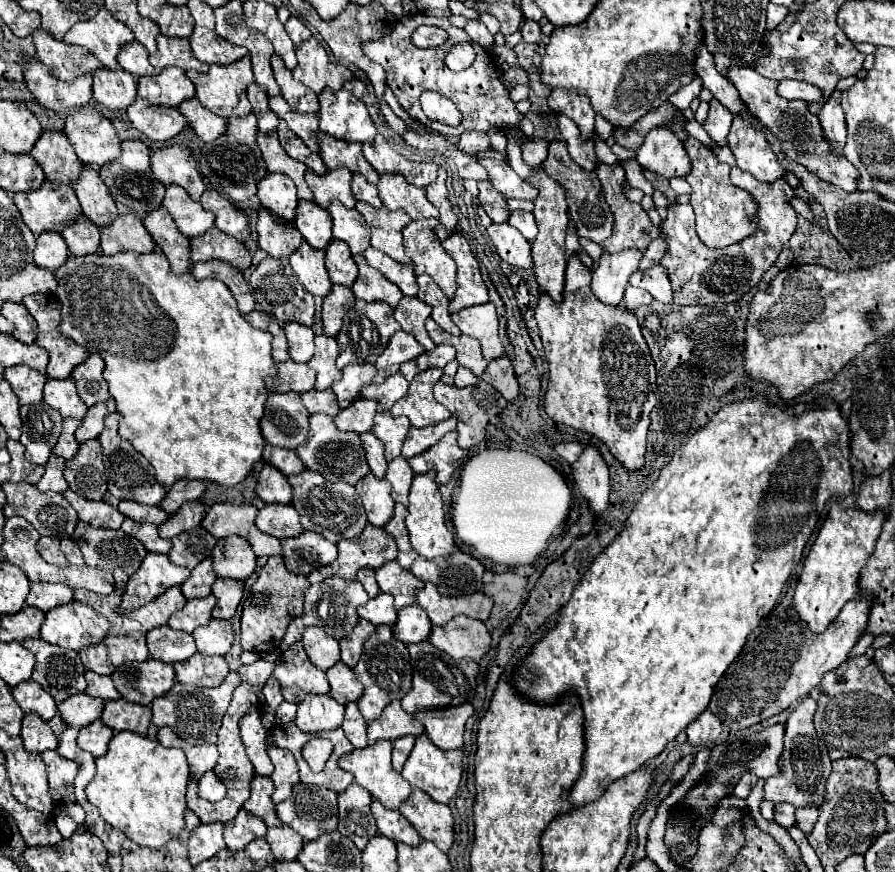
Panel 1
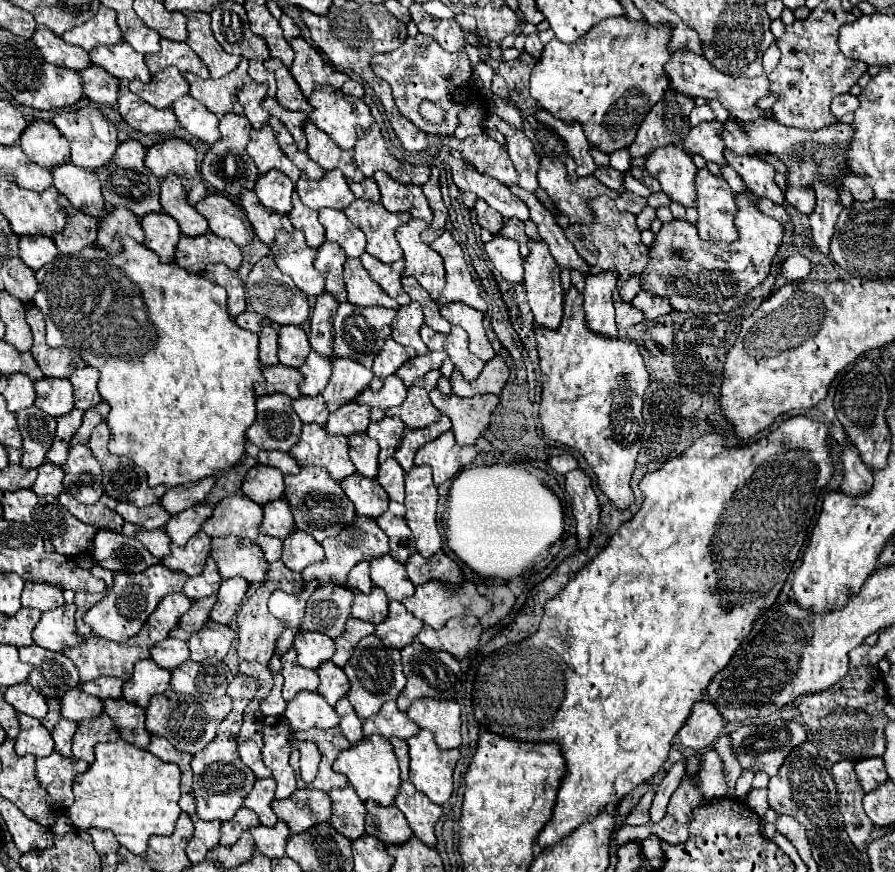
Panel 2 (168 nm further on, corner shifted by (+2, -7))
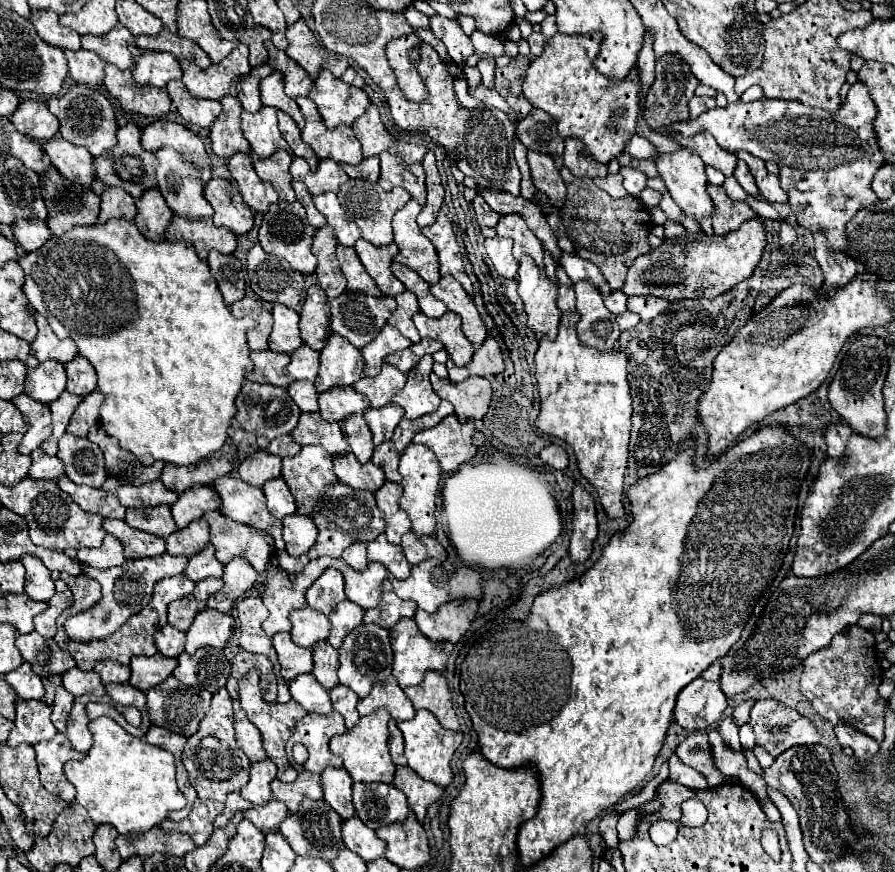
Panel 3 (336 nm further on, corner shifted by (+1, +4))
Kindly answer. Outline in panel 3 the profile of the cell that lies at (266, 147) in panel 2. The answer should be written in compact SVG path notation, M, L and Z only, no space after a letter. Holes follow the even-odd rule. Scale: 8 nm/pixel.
M262 107L258 113L242 113L242 131L250 141L254 155L268 159L276 149L288 149L282 133L278 131L278 117L274 107Z

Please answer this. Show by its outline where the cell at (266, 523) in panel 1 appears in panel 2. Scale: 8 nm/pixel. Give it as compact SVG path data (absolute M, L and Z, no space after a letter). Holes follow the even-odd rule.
M279 498L273 502L267 502L263 506L263 524L261 524L261 532L267 536L275 536L275 538L287 538L293 530L293 516L291 516L291 508L287 504L287 500Z

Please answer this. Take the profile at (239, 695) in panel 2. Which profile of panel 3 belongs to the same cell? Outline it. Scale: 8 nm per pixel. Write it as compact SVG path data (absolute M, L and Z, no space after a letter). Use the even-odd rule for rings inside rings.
M220 689L212 697L210 711L200 723L200 729L188 737L188 743L182 753L182 763L190 775L190 783L198 793L198 799L204 801L226 801L226 795L232 791L240 791L248 783L250 761L244 751L236 745L234 735L234 711L228 689Z

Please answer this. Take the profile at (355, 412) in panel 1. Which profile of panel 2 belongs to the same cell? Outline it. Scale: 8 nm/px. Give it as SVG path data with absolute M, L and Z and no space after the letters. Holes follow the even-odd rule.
M347 402L329 414L325 430L329 434L351 436L355 432L365 432L369 426L369 408L357 402Z

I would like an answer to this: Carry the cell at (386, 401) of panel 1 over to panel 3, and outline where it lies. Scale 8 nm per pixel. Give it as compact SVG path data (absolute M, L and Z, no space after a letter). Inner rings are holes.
M384 363L382 371L376 377L362 377L352 387L358 393L366 395L370 399L372 407L378 409L392 401L392 397L404 387L404 381L406 381L406 375L400 369Z

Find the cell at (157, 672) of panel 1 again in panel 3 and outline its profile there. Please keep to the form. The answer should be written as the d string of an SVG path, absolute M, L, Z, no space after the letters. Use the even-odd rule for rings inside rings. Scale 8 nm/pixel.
M156 653L152 657L146 657L146 655L132 657L130 685L140 691L148 691L156 683L162 683L164 679L168 679L176 669L176 665L178 665L176 659L164 657L162 653Z

